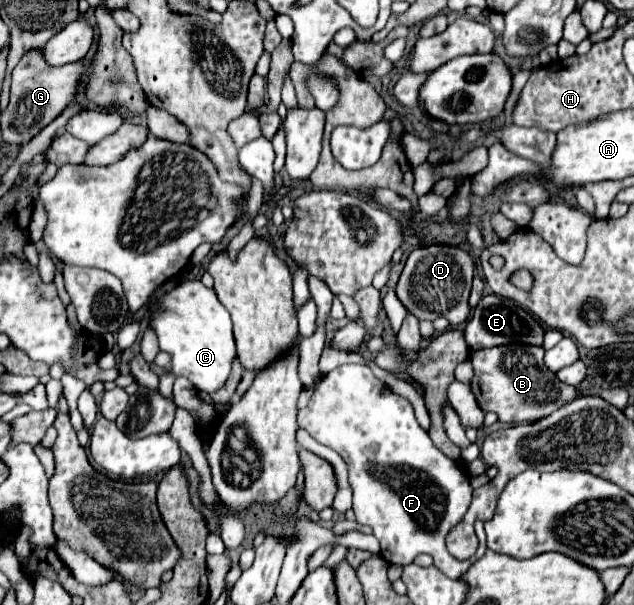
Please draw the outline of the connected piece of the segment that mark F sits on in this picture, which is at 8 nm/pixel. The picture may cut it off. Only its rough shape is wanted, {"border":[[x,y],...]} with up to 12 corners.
{"border":[[369,367],[329,371],[299,427],[347,463],[355,517],[381,557],[427,553],[445,535],[469,473]]}

